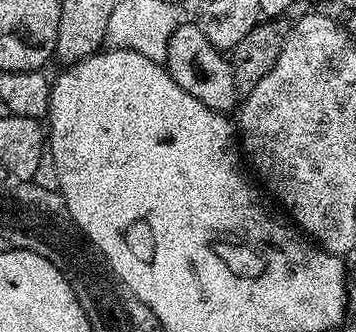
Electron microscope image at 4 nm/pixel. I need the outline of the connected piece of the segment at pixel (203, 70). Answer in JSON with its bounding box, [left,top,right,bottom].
[165,21,241,112]

